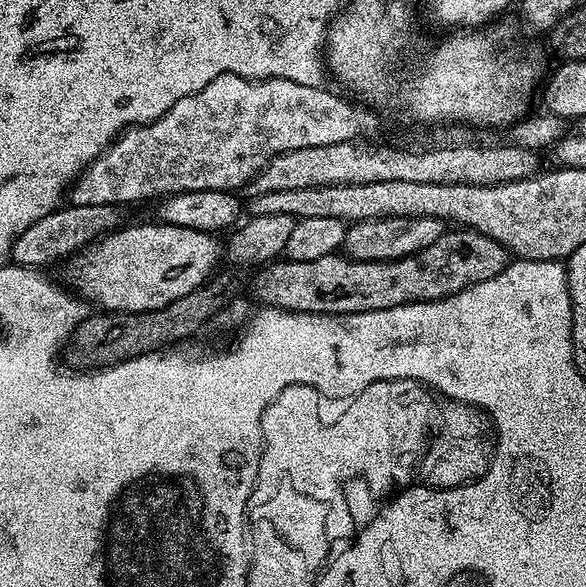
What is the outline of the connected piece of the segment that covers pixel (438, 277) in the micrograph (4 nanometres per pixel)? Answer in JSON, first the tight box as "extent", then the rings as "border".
{"extent":[252,230,510,314],"border":[[[456,230],[458,232],[444,232],[437,238],[433,244],[428,244],[425,248],[409,251],[407,256],[402,256],[398,260],[382,259],[382,260],[352,260],[343,254],[333,254],[331,256],[323,256],[322,258],[310,258],[309,260],[289,260],[287,258],[277,259],[275,262],[269,263],[267,266],[261,267],[260,272],[252,280],[252,292],[260,299],[261,305],[270,308],[282,308],[285,312],[310,312],[313,314],[347,314],[349,312],[373,312],[374,310],[386,310],[394,306],[402,306],[403,304],[417,304],[418,302],[426,302],[427,300],[445,300],[447,296],[458,294],[463,288],[472,288],[478,282],[486,282],[490,278],[500,276],[502,270],[508,267],[510,263],[510,253],[502,245],[495,241],[494,238],[487,237],[486,234],[478,233],[471,230]]]}

